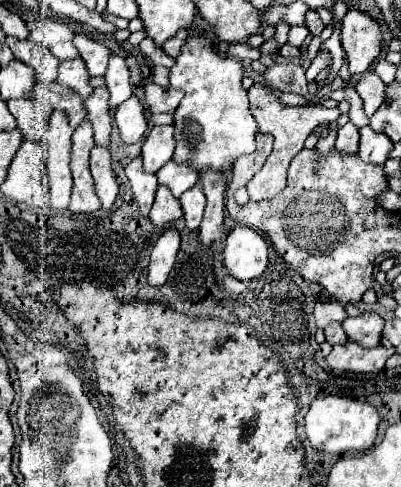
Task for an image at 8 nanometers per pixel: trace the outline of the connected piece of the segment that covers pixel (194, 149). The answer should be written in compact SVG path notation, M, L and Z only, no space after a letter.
M187 39L181 55L175 59L175 65L171 67L171 87L181 89L185 93L183 101L179 103L175 111L175 163L187 163L197 173L205 171L227 171L241 155L249 155L255 151L255 135L257 135L257 123L253 115L249 113L247 103L247 91L241 87L243 79L243 65L239 59L221 57L211 51L211 45L205 39Z

